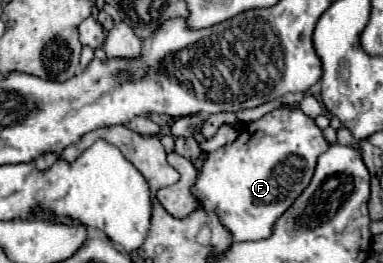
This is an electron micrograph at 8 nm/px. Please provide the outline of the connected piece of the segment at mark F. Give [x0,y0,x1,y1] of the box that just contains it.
[192,108,328,242]

